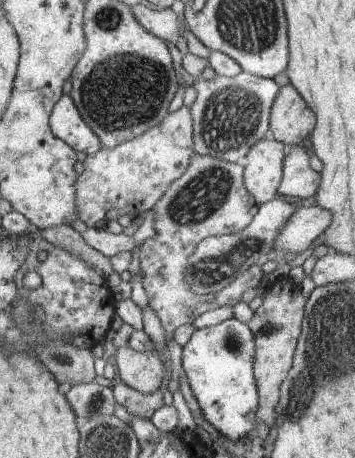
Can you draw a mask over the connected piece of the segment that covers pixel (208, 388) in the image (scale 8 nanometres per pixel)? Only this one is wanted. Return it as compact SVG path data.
M235 317L221 324L196 330L182 351L182 368L187 377L189 387L196 397L204 418L226 439L247 442L248 433L260 428L258 410L261 398L254 373L254 359L257 355L257 334L247 323Z

